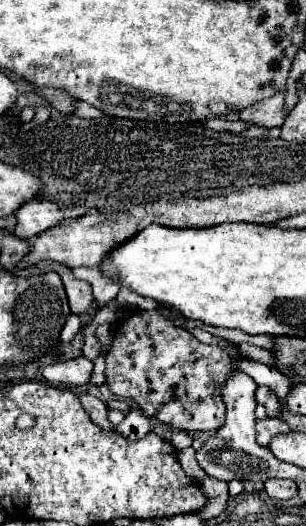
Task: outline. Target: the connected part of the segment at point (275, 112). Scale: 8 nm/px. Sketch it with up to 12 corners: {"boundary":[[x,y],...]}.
{"boundary":[[285,92],[245,108],[239,120],[279,128],[285,120]]}

